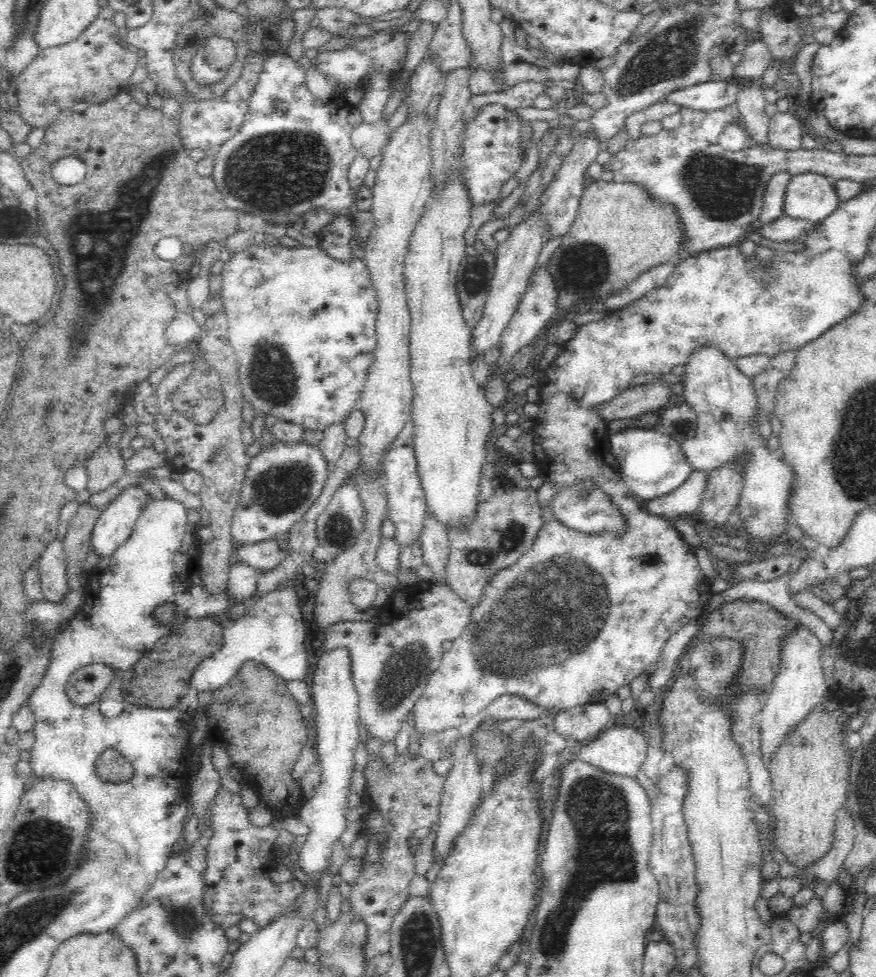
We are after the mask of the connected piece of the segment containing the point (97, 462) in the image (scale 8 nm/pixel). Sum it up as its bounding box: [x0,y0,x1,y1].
[85,444,127,493]

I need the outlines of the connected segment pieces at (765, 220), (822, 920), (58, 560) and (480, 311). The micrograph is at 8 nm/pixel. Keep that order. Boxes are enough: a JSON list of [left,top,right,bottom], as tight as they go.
[[758,172,791,225],[784,894,845,932],[38,539,72,603],[456,247,497,330]]

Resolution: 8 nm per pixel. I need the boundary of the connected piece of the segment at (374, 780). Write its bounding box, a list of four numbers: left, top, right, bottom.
[350,752,444,960]

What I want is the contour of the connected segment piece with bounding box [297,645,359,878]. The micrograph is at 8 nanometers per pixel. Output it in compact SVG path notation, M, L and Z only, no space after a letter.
M346 645L325 650L318 660L313 682L310 688L311 705L315 708L315 724L317 734L317 762L321 766L320 784L316 786L314 795L308 799L303 808L299 810L301 822L310 828L310 833L304 836L300 843L297 863L305 872L306 876L316 875L316 878L328 866L328 859L331 856L332 848L345 832L347 824L345 813L348 807L348 796L351 791L351 778L354 766L354 753L358 745L358 691L352 678L352 659L350 649Z

